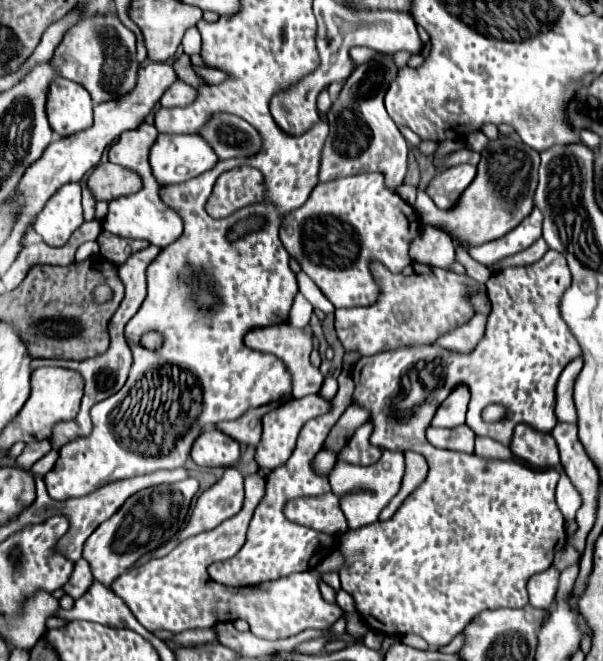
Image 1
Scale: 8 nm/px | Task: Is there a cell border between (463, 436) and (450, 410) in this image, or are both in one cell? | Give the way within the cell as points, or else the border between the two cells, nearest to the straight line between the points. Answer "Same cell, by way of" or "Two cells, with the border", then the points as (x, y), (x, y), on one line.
Two cells, with the border (430, 426), (435, 426), (438, 428), (453, 428), (458, 427), (459, 425), (464, 425), (465, 423)

